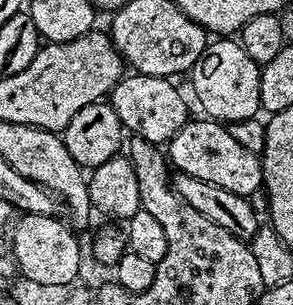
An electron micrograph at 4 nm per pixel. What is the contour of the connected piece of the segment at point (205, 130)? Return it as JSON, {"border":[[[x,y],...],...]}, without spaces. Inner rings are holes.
{"border":[[[189,120],[167,143],[166,154],[171,165],[179,173],[198,176],[198,180],[210,180],[210,184],[238,192],[243,198],[252,196],[256,189],[259,191],[264,184],[264,168],[258,155],[242,148],[242,144],[230,136],[227,125],[215,120],[203,121]]]}

